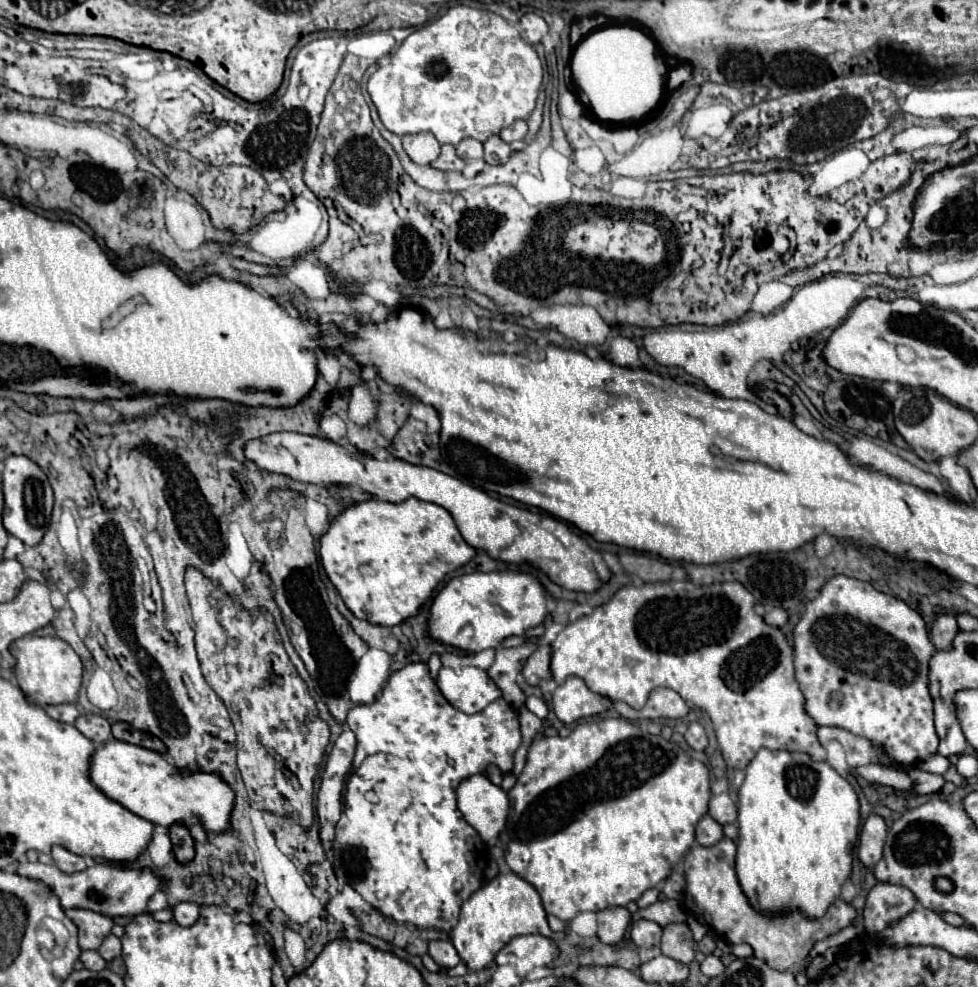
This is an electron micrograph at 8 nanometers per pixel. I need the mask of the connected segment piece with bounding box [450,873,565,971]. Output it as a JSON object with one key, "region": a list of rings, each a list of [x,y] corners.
{"region":[[[506,873],[506,875],[496,875],[492,881],[488,881],[484,887],[472,893],[470,899],[462,903],[460,919],[450,933],[450,939],[462,961],[472,971],[478,971],[484,969],[512,937],[537,933],[556,942],[565,937],[564,932],[550,931],[546,921],[546,911],[540,903],[540,895],[536,893],[536,889],[516,873]]]}

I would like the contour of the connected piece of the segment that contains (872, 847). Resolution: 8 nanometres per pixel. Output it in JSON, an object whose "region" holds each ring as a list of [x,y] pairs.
{"region":[[[870,815],[860,831],[858,859],[866,867],[874,867],[882,859],[882,847],[886,839],[886,823],[880,815]]]}

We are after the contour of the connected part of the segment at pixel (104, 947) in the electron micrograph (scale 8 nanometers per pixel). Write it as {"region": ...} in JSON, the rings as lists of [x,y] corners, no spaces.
{"region":[[[106,935],[106,939],[102,941],[102,945],[98,947],[98,953],[110,963],[114,957],[118,957],[122,953],[122,945],[120,945],[120,939],[114,937],[114,935]]]}

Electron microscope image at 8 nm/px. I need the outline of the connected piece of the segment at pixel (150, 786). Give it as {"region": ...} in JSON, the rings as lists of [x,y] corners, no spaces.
{"region":[[[108,739],[94,749],[90,757],[92,783],[112,801],[120,803],[134,815],[170,827],[174,823],[200,823],[206,831],[230,831],[230,813],[234,807],[234,791],[214,773],[186,773],[170,769],[168,761],[150,749]]]}

